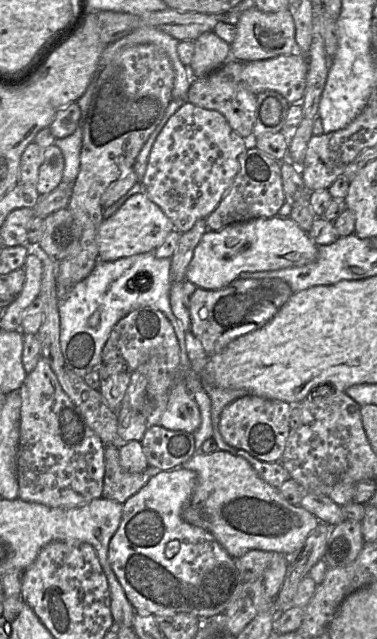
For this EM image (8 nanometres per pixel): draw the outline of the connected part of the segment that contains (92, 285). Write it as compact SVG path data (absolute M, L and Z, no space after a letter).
M154 251L110 262L98 261L89 276L74 285L66 299L59 300L60 345L67 368L84 378L94 366L102 363L103 347L118 321L139 308L152 308L161 311L175 331L180 356L178 373L182 372L183 380L183 373L192 371L192 368L185 346L186 332L170 306L169 293L173 282L170 269L171 258L156 258Z

